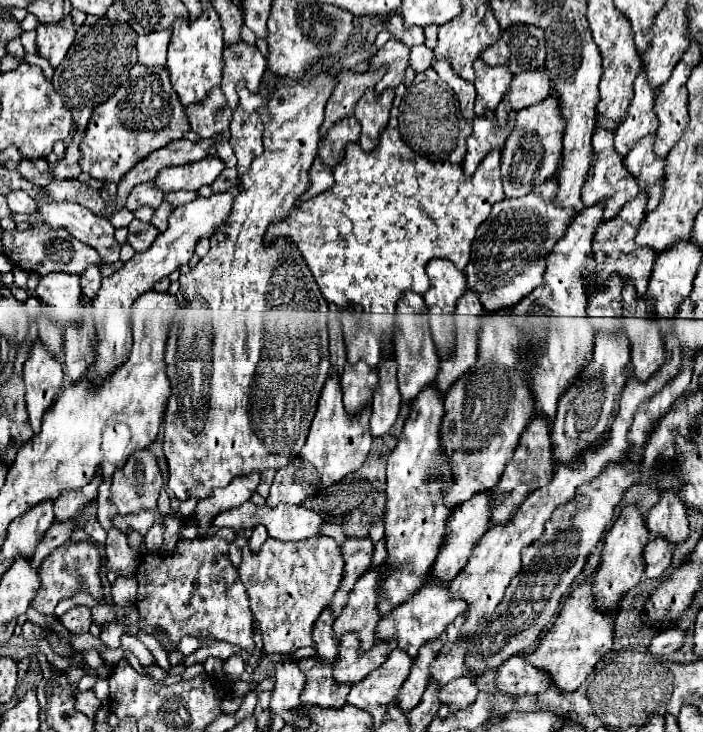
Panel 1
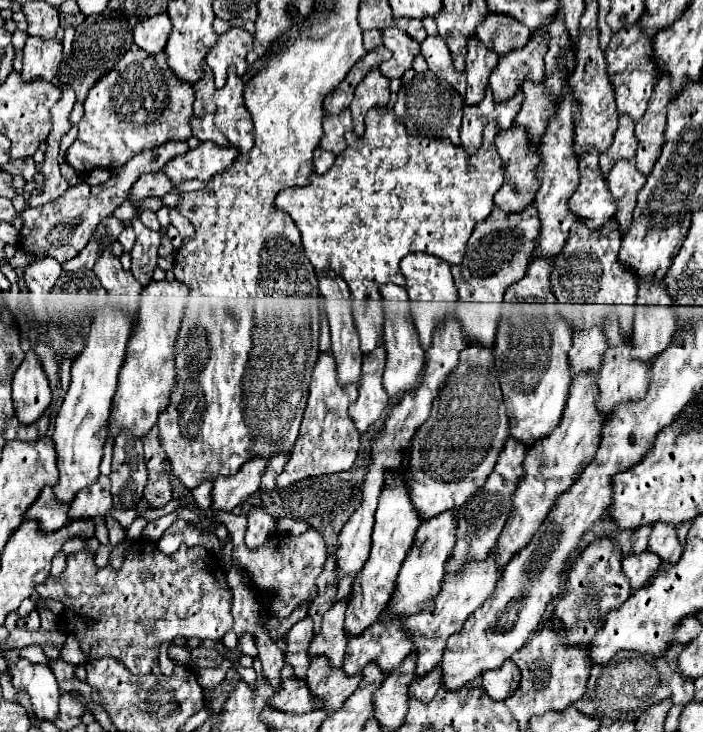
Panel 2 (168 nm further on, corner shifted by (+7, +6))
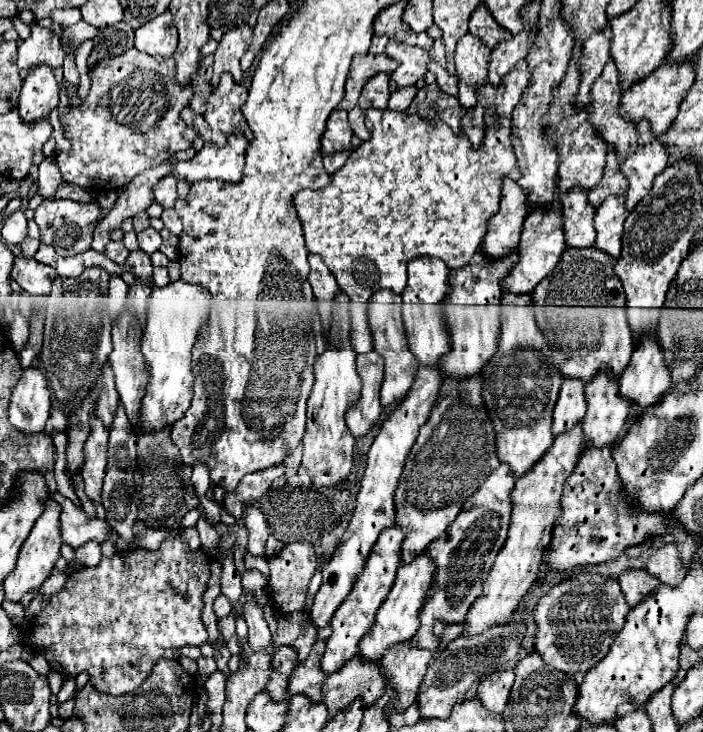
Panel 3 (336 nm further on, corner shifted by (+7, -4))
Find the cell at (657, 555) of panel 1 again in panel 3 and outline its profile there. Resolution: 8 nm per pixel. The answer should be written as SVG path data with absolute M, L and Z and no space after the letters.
M629 568L619 576L619 584L627 604L635 606L639 600L643 600L643 596L653 592L661 582L655 576L651 576L645 568Z

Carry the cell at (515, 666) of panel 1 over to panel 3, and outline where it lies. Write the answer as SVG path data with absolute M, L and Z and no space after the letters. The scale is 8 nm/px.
M511 668L495 672L489 678L479 682L477 698L481 698L481 702L483 702L483 706L487 710L501 714L505 710L505 706L507 706L513 680L515 680L515 674L513 674Z

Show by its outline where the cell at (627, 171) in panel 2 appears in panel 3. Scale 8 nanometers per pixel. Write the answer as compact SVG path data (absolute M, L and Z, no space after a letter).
M625 194L607 196L607 200L597 208L595 214L595 228L597 228L597 242L595 246L609 252L613 258L621 254L621 236L623 236L623 222L629 216L625 208Z

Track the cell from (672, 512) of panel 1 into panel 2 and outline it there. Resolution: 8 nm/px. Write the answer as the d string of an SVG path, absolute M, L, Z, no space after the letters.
M663 522L653 524L647 550L657 554L663 562L675 564L681 558L681 552L683 552L683 548L679 544L679 538L675 534L675 526L673 524L663 524Z

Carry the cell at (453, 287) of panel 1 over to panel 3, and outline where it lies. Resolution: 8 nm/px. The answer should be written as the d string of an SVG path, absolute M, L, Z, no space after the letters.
M415 258L407 264L407 288L403 302L439 304L449 294L449 268L439 258Z

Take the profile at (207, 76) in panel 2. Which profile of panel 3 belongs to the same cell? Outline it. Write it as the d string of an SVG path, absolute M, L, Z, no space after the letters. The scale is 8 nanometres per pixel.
M205 56L201 58L201 74L195 76L195 84L191 84L195 96L193 96L193 102L191 102L191 110L195 114L203 114L205 112L205 104L211 96L211 68L213 68L213 56Z

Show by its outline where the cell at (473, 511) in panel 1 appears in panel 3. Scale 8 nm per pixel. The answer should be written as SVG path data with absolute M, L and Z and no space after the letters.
M421 552L419 556L415 556L409 564L401 564L401 568L397 572L397 580L395 580L387 600L381 604L381 608L377 612L377 620L375 620L371 632L367 632L365 638L361 640L359 656L363 656L365 660L377 662L389 646L393 646L397 642L403 642L403 640L409 640L417 634L419 624L421 624L419 614L423 610L427 592L433 586L435 572L437 572L437 566L435 566L433 558L427 552Z

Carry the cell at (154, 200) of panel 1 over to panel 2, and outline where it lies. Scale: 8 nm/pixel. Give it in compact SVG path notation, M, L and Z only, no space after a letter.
M163 170L159 172L149 172L149 174L143 174L135 186L131 188L129 192L129 202L139 208L139 202L147 196L155 196L155 198L163 198L167 192L171 192L173 188L173 182L163 174Z

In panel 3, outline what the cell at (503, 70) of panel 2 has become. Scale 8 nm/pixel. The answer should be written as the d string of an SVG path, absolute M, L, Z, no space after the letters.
M537 2L523 8L523 20L527 20L527 28L523 32L519 32L517 36L513 36L511 40L499 44L499 48L493 48L493 52L491 52L489 82L495 88L517 66L517 62L525 60L525 56L531 52L533 38L537 36L537 20L539 20L539 4Z

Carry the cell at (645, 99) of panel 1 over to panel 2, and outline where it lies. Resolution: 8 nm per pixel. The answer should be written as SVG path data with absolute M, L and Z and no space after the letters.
M619 116L619 128L615 132L613 146L599 156L599 168L603 170L603 176L609 174L611 166L619 160L633 160L637 150L637 138L635 138L635 122L627 116Z

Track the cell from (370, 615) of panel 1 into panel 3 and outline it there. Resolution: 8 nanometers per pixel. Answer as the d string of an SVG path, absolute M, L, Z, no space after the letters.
M317 640L315 648L311 650L311 654L307 656L307 660L299 662L293 676L291 676L291 684L289 684L289 696L301 692L305 696L309 696L313 702L321 702L323 692L323 680L327 678L327 672L323 672L321 668L321 658L325 652L325 640Z

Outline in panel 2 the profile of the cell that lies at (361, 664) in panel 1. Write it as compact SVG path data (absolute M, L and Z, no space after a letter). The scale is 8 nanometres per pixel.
M313 658L305 682L311 694L321 698L327 716L331 716L355 692L355 686L359 686L359 674L347 676L341 668L331 668L327 658Z

